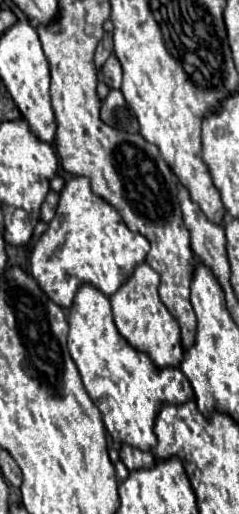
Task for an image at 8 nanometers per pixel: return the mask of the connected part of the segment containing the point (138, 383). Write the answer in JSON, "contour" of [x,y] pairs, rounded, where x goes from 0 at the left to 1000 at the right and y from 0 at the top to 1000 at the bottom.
{"contour":[[[343,554],[285,613],[293,691],[343,730],[351,753],[435,811],[435,827],[485,862],[594,877],[653,874],[644,819],[686,788],[762,788],[812,776],[795,741],[745,714],[653,722],[611,687],[536,671],[494,648],[460,582],[385,554]]]}

